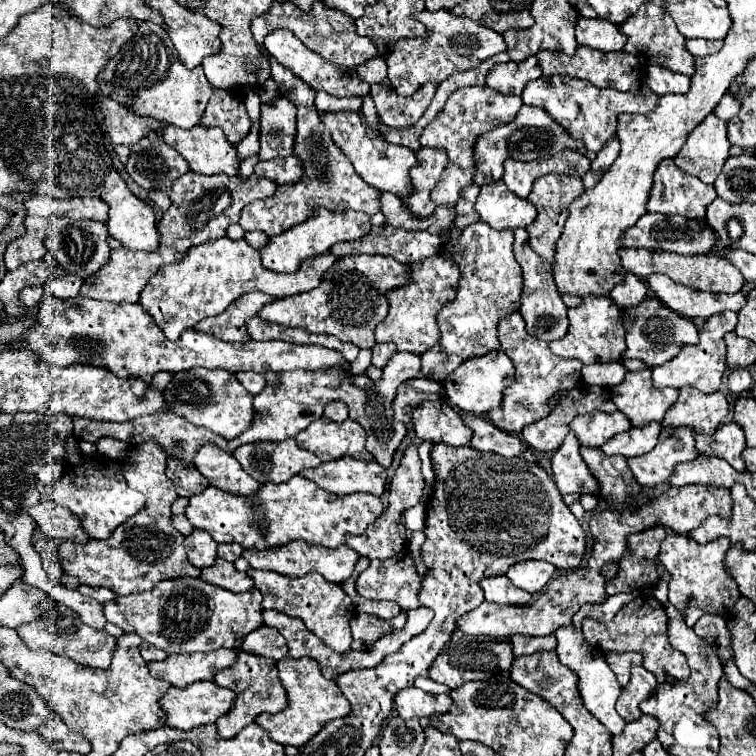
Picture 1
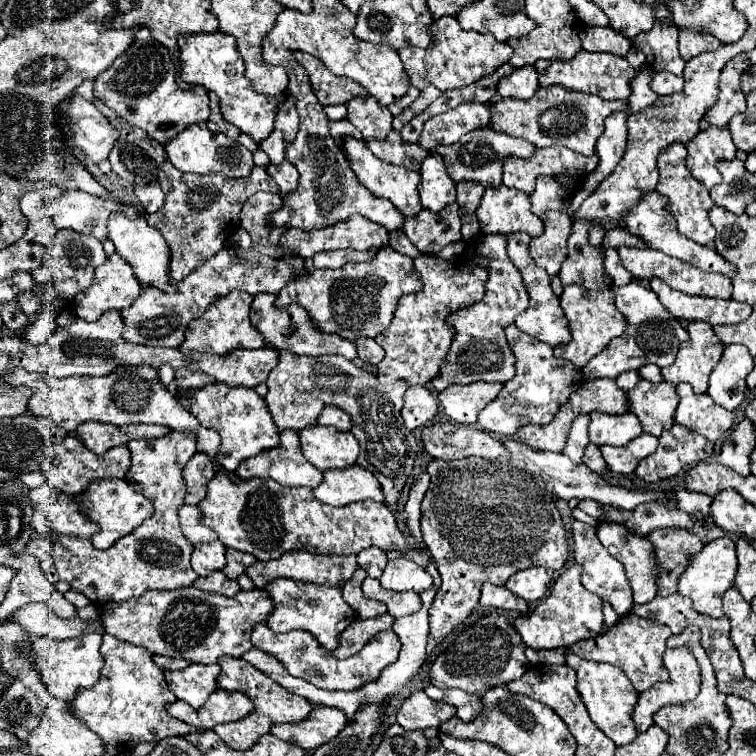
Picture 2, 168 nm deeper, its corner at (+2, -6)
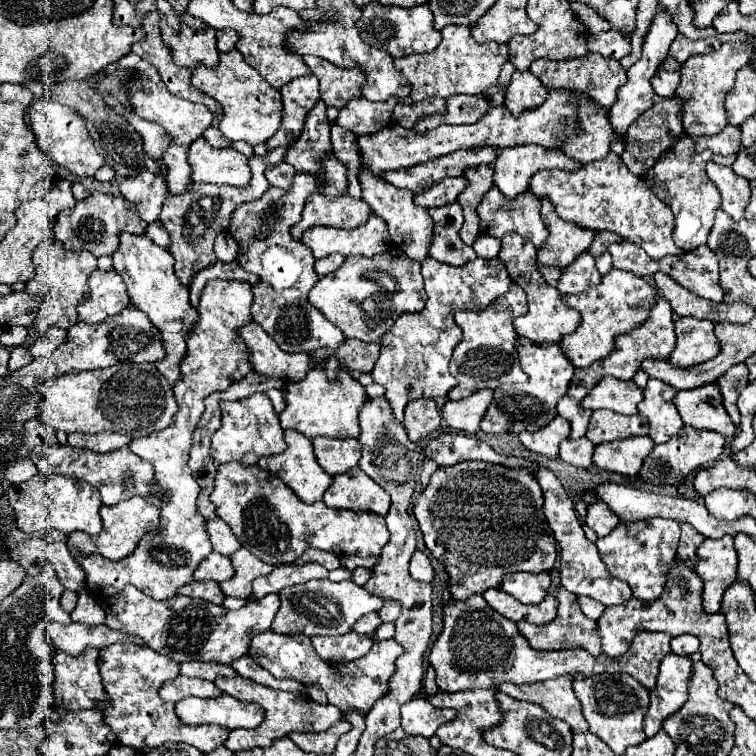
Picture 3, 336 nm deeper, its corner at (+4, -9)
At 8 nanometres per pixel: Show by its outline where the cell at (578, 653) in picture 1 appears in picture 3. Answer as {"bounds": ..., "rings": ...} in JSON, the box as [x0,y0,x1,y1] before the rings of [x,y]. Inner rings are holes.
{"bounds":[574,673,648,755],"rings":[[[618,673],[618,675],[574,675],[574,695],[582,703],[584,717],[590,725],[590,733],[600,737],[612,751],[614,755],[624,755],[626,747],[638,745],[646,741],[644,729],[642,729],[642,719],[648,707],[648,691],[642,689],[642,685],[630,677],[628,673]]]}

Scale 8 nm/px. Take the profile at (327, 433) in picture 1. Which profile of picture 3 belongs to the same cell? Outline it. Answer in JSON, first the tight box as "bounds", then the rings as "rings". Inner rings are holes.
{"bounds":[314,437,360,475],"rings":[[[314,437],[314,455],[318,465],[328,475],[346,473],[358,465],[360,443],[358,439],[334,439],[334,437]]]}

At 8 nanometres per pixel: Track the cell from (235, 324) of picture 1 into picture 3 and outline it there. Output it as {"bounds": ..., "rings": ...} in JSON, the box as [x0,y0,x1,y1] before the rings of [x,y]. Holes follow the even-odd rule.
{"bounds":[74,281,252,599],"rings":[[[208,281],[198,305],[198,321],[186,335],[188,351],[180,363],[182,379],[174,385],[174,397],[178,401],[178,415],[172,427],[138,437],[130,443],[130,449],[154,467],[154,483],[150,485],[150,495],[162,501],[160,507],[160,527],[158,531],[144,535],[134,555],[120,561],[102,559],[102,555],[82,555],[74,553],[86,573],[86,589],[94,597],[112,597],[120,593],[128,583],[150,595],[152,599],[168,599],[178,593],[178,589],[192,581],[196,565],[212,553],[204,517],[196,511],[196,497],[200,485],[192,479],[188,469],[188,455],[192,447],[192,435],[196,431],[198,419],[204,411],[206,395],[214,391],[226,391],[232,383],[238,383],[252,371],[250,351],[240,339],[240,329],[248,325],[252,305],[252,285],[242,281]]]}

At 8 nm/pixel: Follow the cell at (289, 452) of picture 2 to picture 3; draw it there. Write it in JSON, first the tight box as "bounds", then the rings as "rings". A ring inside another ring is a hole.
{"bounds":[256,429,332,503],"rings":[[[286,429],[284,431],[284,439],[288,443],[288,449],[280,455],[270,455],[270,457],[262,457],[256,465],[264,471],[270,471],[274,477],[282,479],[304,503],[314,503],[314,501],[320,501],[324,491],[330,487],[332,483],[332,477],[322,471],[322,467],[316,463],[314,459],[314,451],[312,451],[312,443],[310,439],[306,439],[300,431],[294,431],[294,429]]]}

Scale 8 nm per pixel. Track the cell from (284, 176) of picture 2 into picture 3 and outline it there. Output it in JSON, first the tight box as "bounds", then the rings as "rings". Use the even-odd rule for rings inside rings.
{"bounds":[266,161,296,191],"rings":[[[284,161],[266,171],[266,179],[270,181],[270,185],[272,185],[272,187],[280,187],[280,189],[284,189],[284,191],[290,191],[294,175],[296,175],[296,169],[294,169],[292,165],[284,163]]]}

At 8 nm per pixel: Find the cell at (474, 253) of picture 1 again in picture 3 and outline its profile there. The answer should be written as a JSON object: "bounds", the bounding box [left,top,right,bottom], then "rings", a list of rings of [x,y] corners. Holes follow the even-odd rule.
{"bounds":[448,283,528,399],"rings":[[[512,283],[510,291],[496,299],[492,305],[488,305],[482,311],[456,311],[456,325],[462,329],[464,337],[456,345],[452,361],[450,361],[450,373],[456,377],[458,385],[450,389],[448,399],[462,399],[472,395],[474,391],[482,387],[502,387],[506,383],[524,383],[526,373],[520,369],[518,353],[514,349],[514,319],[524,315],[528,311],[526,307],[526,293],[520,285]]]}

